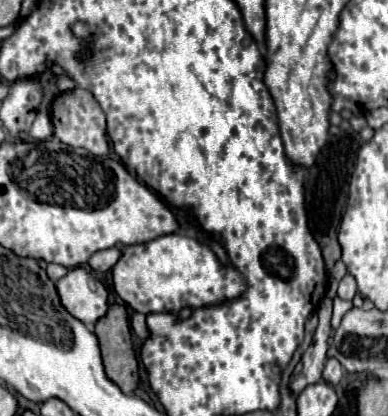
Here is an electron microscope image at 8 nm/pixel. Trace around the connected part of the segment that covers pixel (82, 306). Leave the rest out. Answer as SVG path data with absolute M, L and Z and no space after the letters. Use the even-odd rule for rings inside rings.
M72 268L64 278L56 282L56 290L62 306L90 330L106 314L108 294L98 294L90 288L92 274L84 268Z

